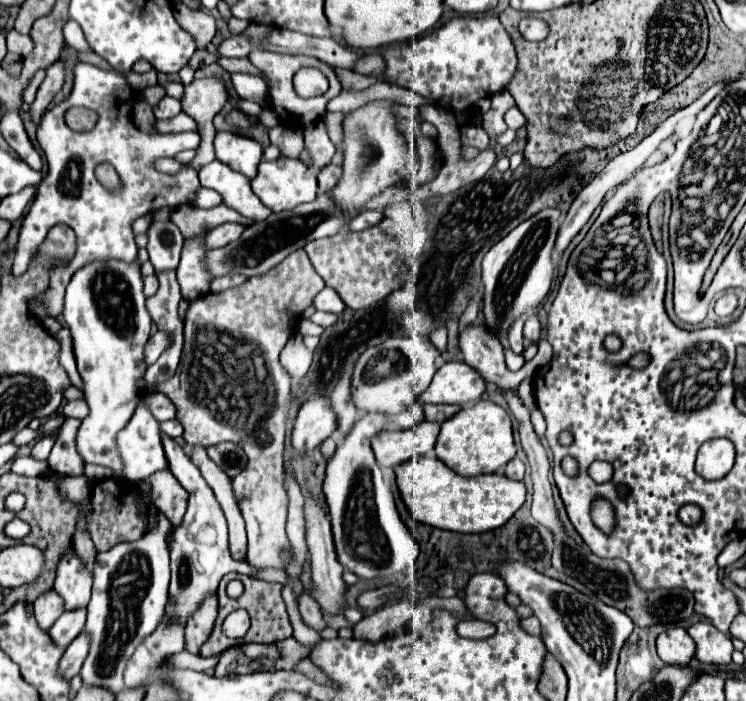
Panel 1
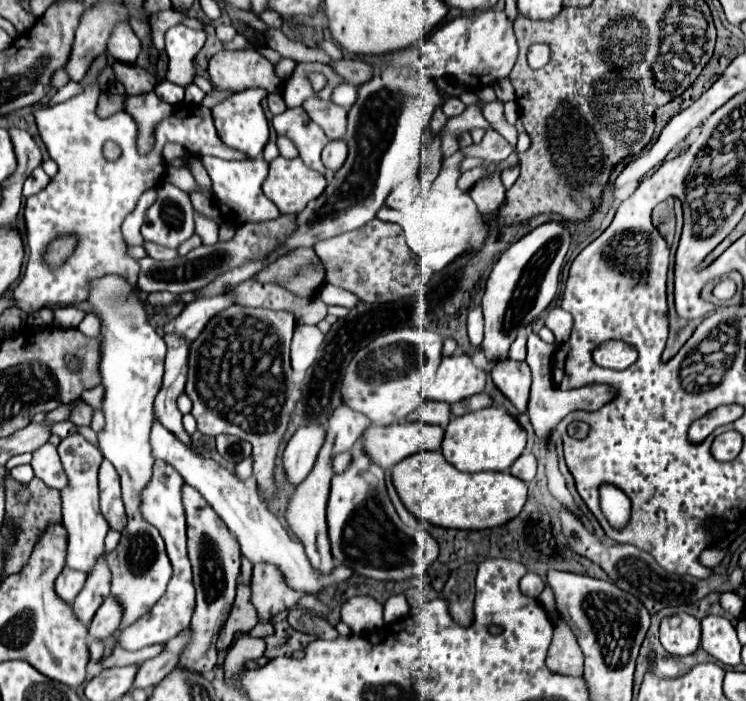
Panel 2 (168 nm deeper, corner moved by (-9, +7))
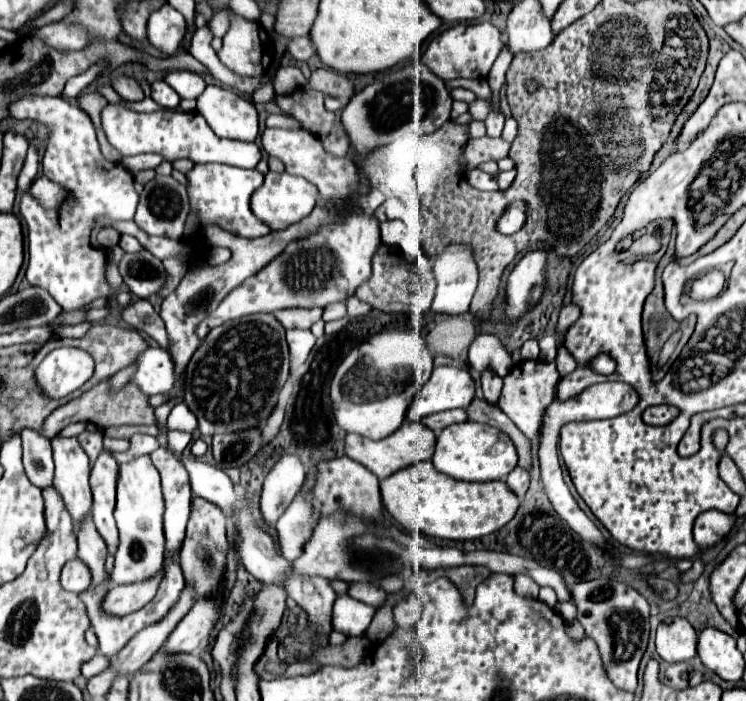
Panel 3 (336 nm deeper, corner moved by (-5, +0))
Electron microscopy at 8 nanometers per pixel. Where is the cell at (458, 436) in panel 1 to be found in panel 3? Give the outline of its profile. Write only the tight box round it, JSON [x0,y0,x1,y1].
[432,422,518,482]

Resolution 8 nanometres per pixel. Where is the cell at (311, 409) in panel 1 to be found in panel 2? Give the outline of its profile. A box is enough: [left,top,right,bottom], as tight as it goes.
[284,425,326,485]

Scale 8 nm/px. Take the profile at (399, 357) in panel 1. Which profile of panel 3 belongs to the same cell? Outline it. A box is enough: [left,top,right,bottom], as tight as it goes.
[330,330,432,440]

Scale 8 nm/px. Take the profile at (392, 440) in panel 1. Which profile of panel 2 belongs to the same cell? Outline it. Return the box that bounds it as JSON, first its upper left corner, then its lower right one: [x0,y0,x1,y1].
[362,421,444,469]

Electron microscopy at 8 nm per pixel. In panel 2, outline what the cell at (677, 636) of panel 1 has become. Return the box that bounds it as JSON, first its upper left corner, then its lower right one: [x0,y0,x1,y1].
[660,613,700,655]

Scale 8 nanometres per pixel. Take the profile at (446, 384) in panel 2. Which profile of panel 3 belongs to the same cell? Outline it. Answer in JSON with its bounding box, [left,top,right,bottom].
[408,366,474,422]

